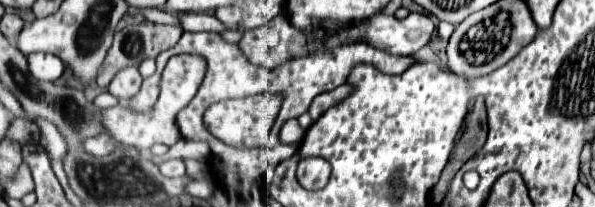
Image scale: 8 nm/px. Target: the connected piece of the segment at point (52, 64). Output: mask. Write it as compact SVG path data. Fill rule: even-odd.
M47 52L29 54L27 62L29 62L29 72L43 82L55 82L65 70L65 64L61 62L61 58Z

